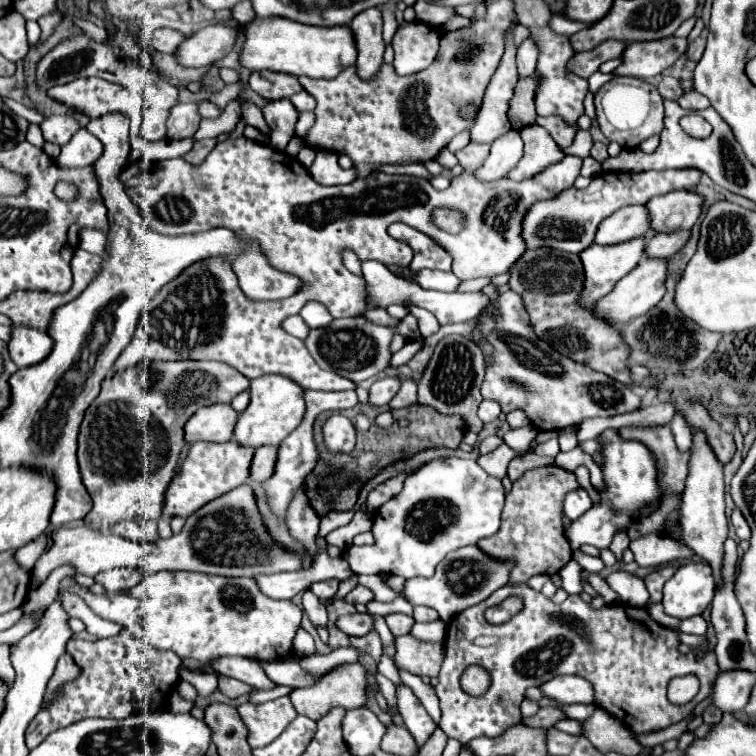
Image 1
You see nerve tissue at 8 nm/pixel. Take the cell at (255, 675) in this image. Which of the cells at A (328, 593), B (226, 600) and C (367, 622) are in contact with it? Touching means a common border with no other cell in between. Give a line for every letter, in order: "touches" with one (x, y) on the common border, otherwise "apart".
A: apart
B: touches (234, 655)
C: apart

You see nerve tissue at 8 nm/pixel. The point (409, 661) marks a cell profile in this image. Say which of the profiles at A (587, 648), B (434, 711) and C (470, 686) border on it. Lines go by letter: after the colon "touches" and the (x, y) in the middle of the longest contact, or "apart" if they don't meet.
A: touches (442, 660)
B: touches (410, 672)
C: apart

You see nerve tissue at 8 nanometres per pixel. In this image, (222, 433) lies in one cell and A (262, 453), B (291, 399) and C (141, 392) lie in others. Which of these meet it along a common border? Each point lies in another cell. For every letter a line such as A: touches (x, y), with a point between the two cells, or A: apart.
A: apart
B: touches (234, 426)
C: touches (195, 413)

